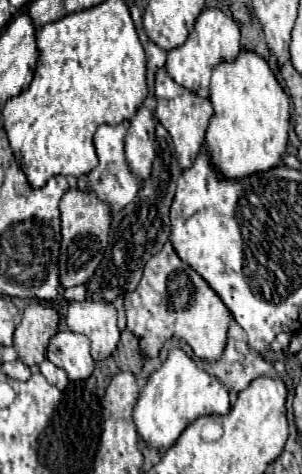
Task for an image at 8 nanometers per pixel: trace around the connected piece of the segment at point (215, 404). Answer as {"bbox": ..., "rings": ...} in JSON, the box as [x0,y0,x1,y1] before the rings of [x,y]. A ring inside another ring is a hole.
{"bbox":[133,348,231,452],"rings":[[[175,348],[169,352],[163,366],[149,376],[141,398],[135,406],[133,420],[145,444],[149,448],[165,452],[177,442],[181,432],[197,418],[209,414],[227,414],[229,410],[231,402],[227,388],[217,378],[211,378],[207,372],[199,370],[197,364],[183,350]]]}

